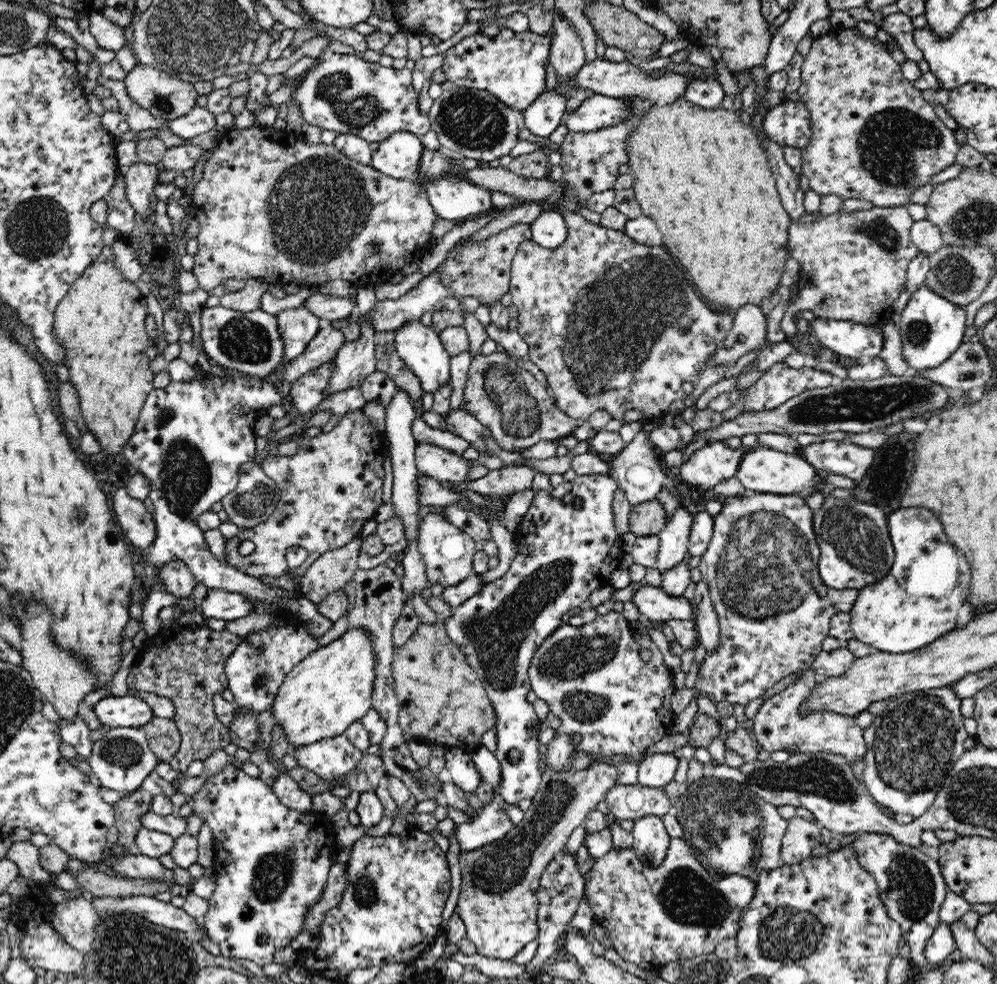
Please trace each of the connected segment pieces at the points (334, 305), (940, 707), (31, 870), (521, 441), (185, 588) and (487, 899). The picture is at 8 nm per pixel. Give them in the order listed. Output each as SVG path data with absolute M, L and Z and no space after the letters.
M357 291L347 296L314 293L307 298L305 307L319 319L334 320L334 318L347 318L355 313Z
M949 686L906 692L884 699L884 710L875 715L872 724L863 732L866 752L863 755L865 768L862 782L876 804L888 808L893 814L901 812L914 818L922 816L932 806L948 771L964 754L964 740L969 736L964 727L964 715L960 713L960 700L949 690Z
M30 841L15 842L6 850L2 859L8 859L18 865L19 874L39 884L50 884L51 875L40 867L39 848Z
M506 351L481 353L471 358L462 410L488 427L498 447L506 452L518 453L540 441L558 441L564 436L572 436L576 427L583 424L582 420L570 418L560 411L548 395L548 387L532 372L517 365L516 358Z
M176 559L162 564L157 577L166 593L174 594L180 598L192 597L192 590L197 583L194 574L187 568L187 565Z
M592 762L586 766L586 768L581 770L569 769L562 771L554 771L550 765L546 764L541 776L540 790L538 790L537 794L534 795L534 798L531 798L531 806L523 814L522 822L520 822L517 826L515 825L514 828L512 828L512 831L508 832L508 834L506 834L506 836L502 837L500 840L495 840L493 843L481 846L480 848L477 848L473 851L465 851L461 853L459 858L459 863L461 866L461 886L457 900L457 913L460 915L460 919L462 919L462 922L466 927L466 936L468 940L474 943L478 954L488 958L508 960L508 958L516 956L516 954L518 954L518 952L522 950L522 947L526 946L528 942L536 939L536 936L538 936L536 916L539 904L537 892L544 869L548 866L548 864L550 864L550 862L552 862L552 860L555 859L556 855L562 853L562 851L565 850L567 840L572 835L572 832L575 832L576 828L583 826L583 819L587 818L587 814L589 812L592 812L592 810L596 809L596 806L599 802L605 800L607 797L607 792L613 786L617 785L617 780L617 766L610 765L608 763Z

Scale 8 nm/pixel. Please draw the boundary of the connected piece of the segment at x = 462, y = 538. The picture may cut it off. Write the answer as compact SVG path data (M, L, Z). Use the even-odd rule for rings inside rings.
M435 509L422 516L419 522L417 544L420 555L426 564L430 584L438 584L445 588L457 586L474 574L473 559L478 551L478 546L462 528L454 526L453 522L448 520L440 509Z

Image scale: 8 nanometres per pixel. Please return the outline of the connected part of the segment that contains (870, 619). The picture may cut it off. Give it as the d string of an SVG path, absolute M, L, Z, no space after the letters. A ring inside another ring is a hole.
M900 506L890 512L887 519L888 534L895 550L890 573L858 591L849 614L852 631L860 642L868 644L873 650L898 654L918 650L954 629L958 612L970 595L971 568L960 550L948 540L939 517L929 508Z

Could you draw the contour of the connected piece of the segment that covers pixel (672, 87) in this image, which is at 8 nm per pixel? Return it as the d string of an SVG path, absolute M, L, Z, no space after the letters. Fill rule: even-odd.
M598 59L586 63L580 68L579 72L575 75L574 79L569 79L566 83L560 81L557 76L557 85L567 84L576 90L590 90L593 94L600 94L601 96L608 96L611 98L621 97L640 97L646 99L646 104L673 104L676 100L685 97L685 88L689 86L691 76L682 76L682 74L674 74L667 72L666 76L660 78L649 78L643 70L630 64L628 61L616 63L609 60Z

